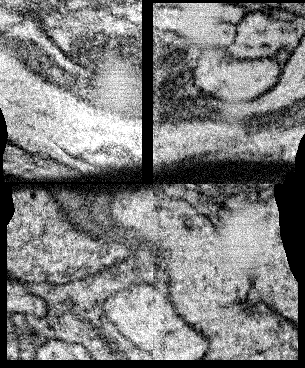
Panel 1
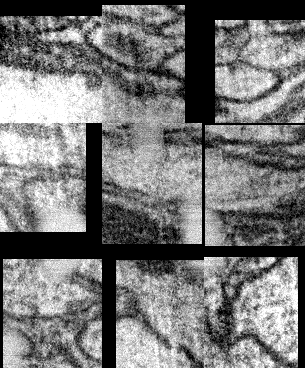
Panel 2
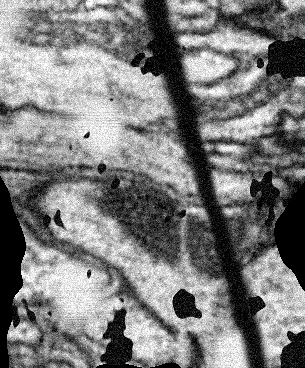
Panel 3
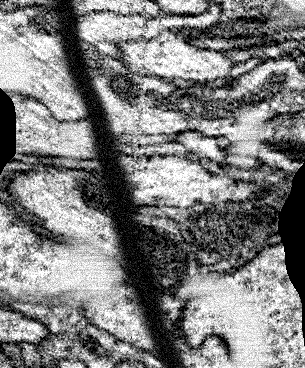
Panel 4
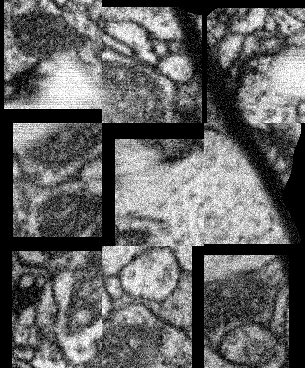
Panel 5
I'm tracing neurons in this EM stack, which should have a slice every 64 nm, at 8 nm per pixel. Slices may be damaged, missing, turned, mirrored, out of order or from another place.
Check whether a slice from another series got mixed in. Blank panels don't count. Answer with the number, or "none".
5

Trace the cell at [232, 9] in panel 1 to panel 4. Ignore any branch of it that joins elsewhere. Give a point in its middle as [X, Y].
[186, 4]

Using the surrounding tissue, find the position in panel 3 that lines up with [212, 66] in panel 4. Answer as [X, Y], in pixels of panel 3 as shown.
[206, 66]

